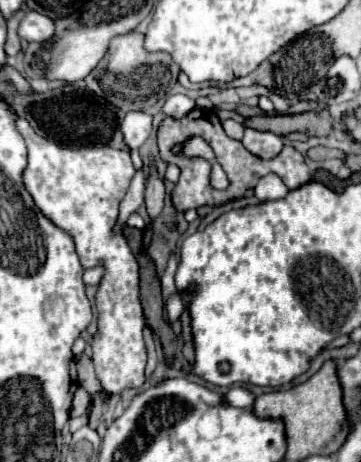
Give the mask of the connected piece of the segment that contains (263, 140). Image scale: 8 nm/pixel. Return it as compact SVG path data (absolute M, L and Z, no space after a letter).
M248 128L244 132L244 138L242 138L242 144L248 152L256 154L258 158L262 160L270 160L270 158L276 158L280 154L280 150L284 148L282 144L282 138L272 134L272 132L256 132L252 128Z

